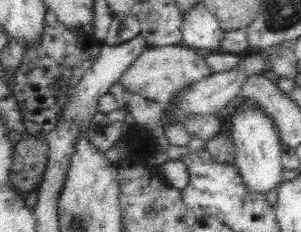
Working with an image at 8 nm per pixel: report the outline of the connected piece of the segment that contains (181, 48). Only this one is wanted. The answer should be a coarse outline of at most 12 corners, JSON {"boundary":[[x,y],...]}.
{"boundary":[[149,46],[119,78],[126,93],[167,105],[208,76],[201,51]]}

